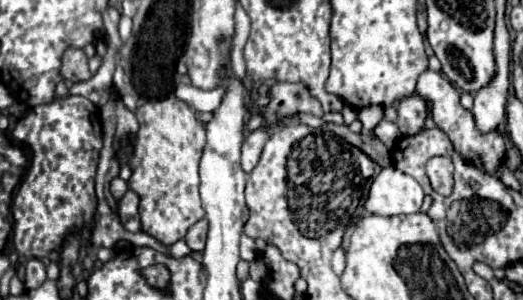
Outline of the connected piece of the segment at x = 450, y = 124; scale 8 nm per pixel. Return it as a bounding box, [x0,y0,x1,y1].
[417,71,505,175]

